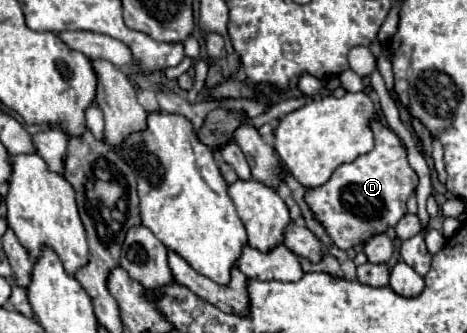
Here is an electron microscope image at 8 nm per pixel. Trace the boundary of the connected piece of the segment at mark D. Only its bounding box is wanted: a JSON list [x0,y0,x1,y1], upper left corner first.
[305,120,419,250]

